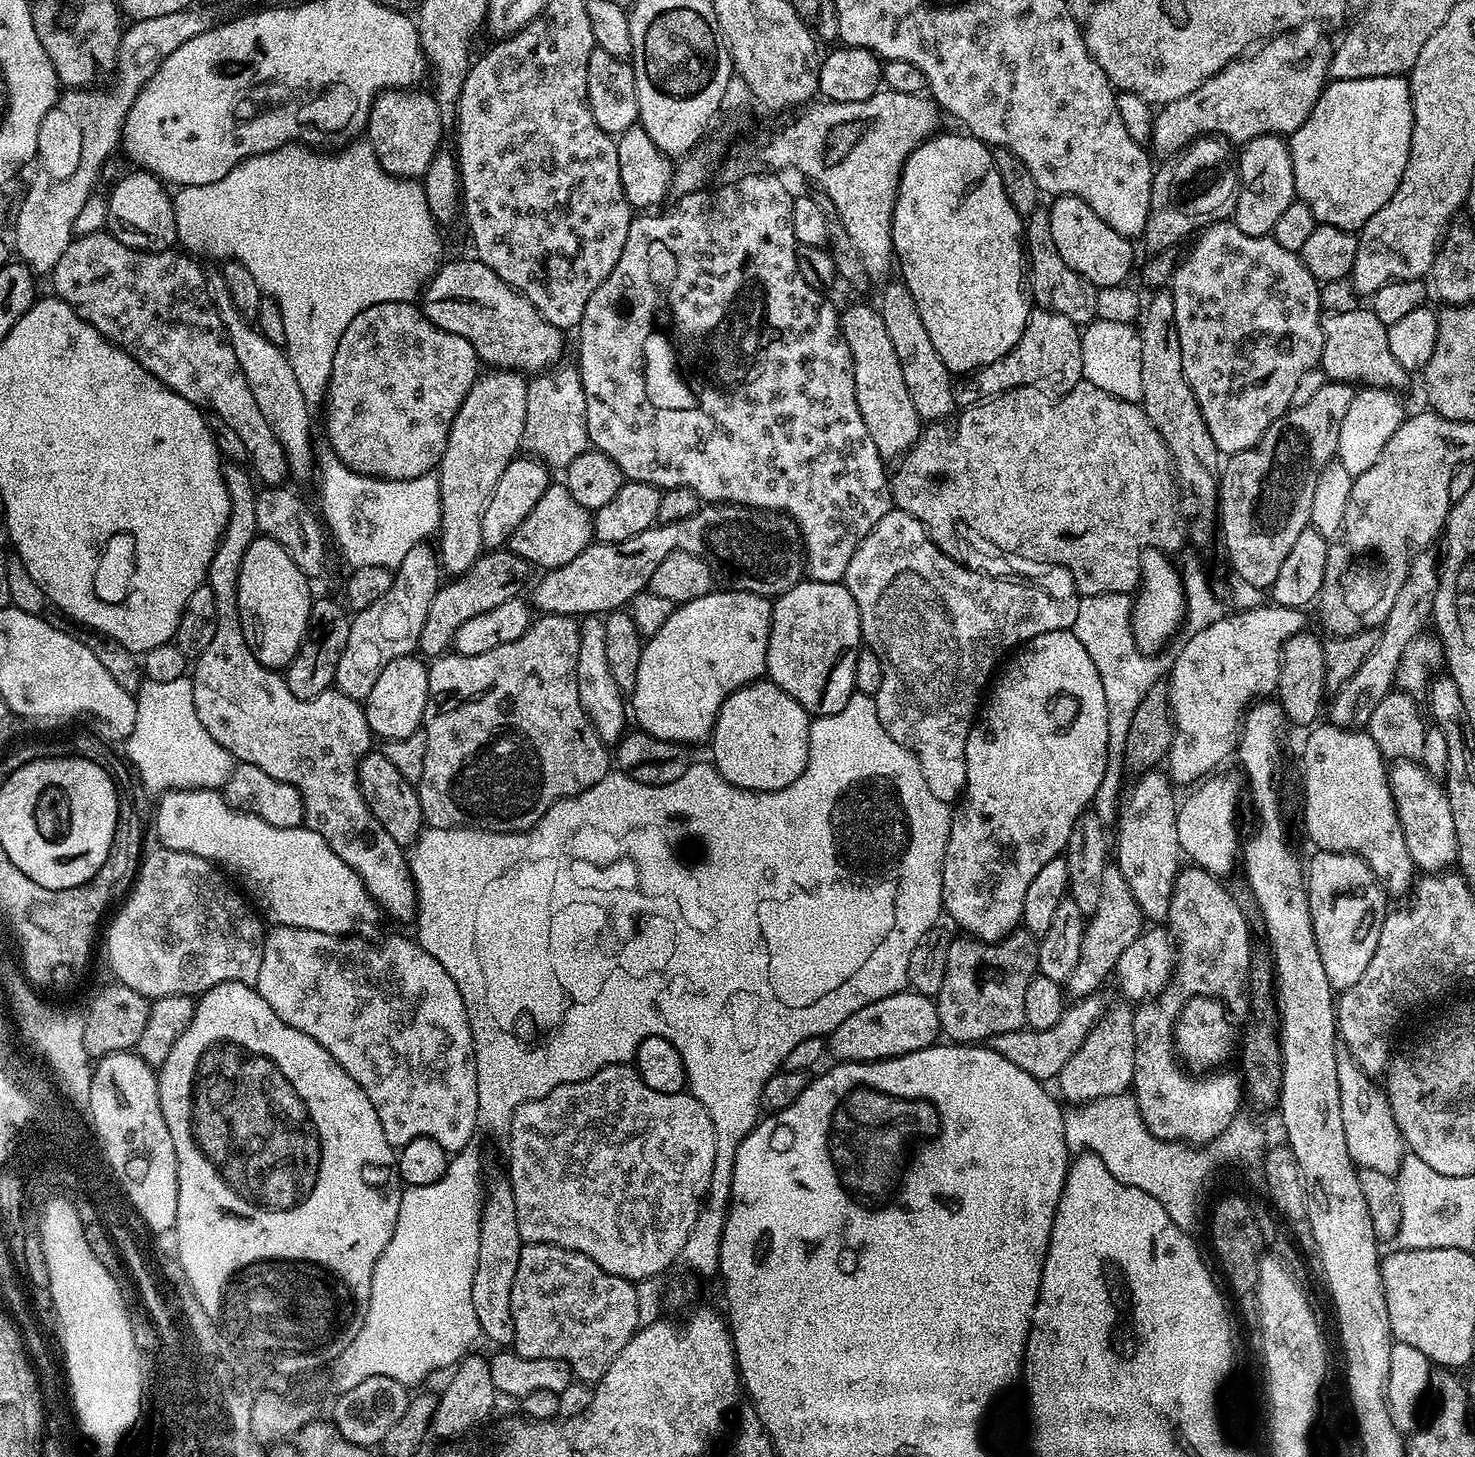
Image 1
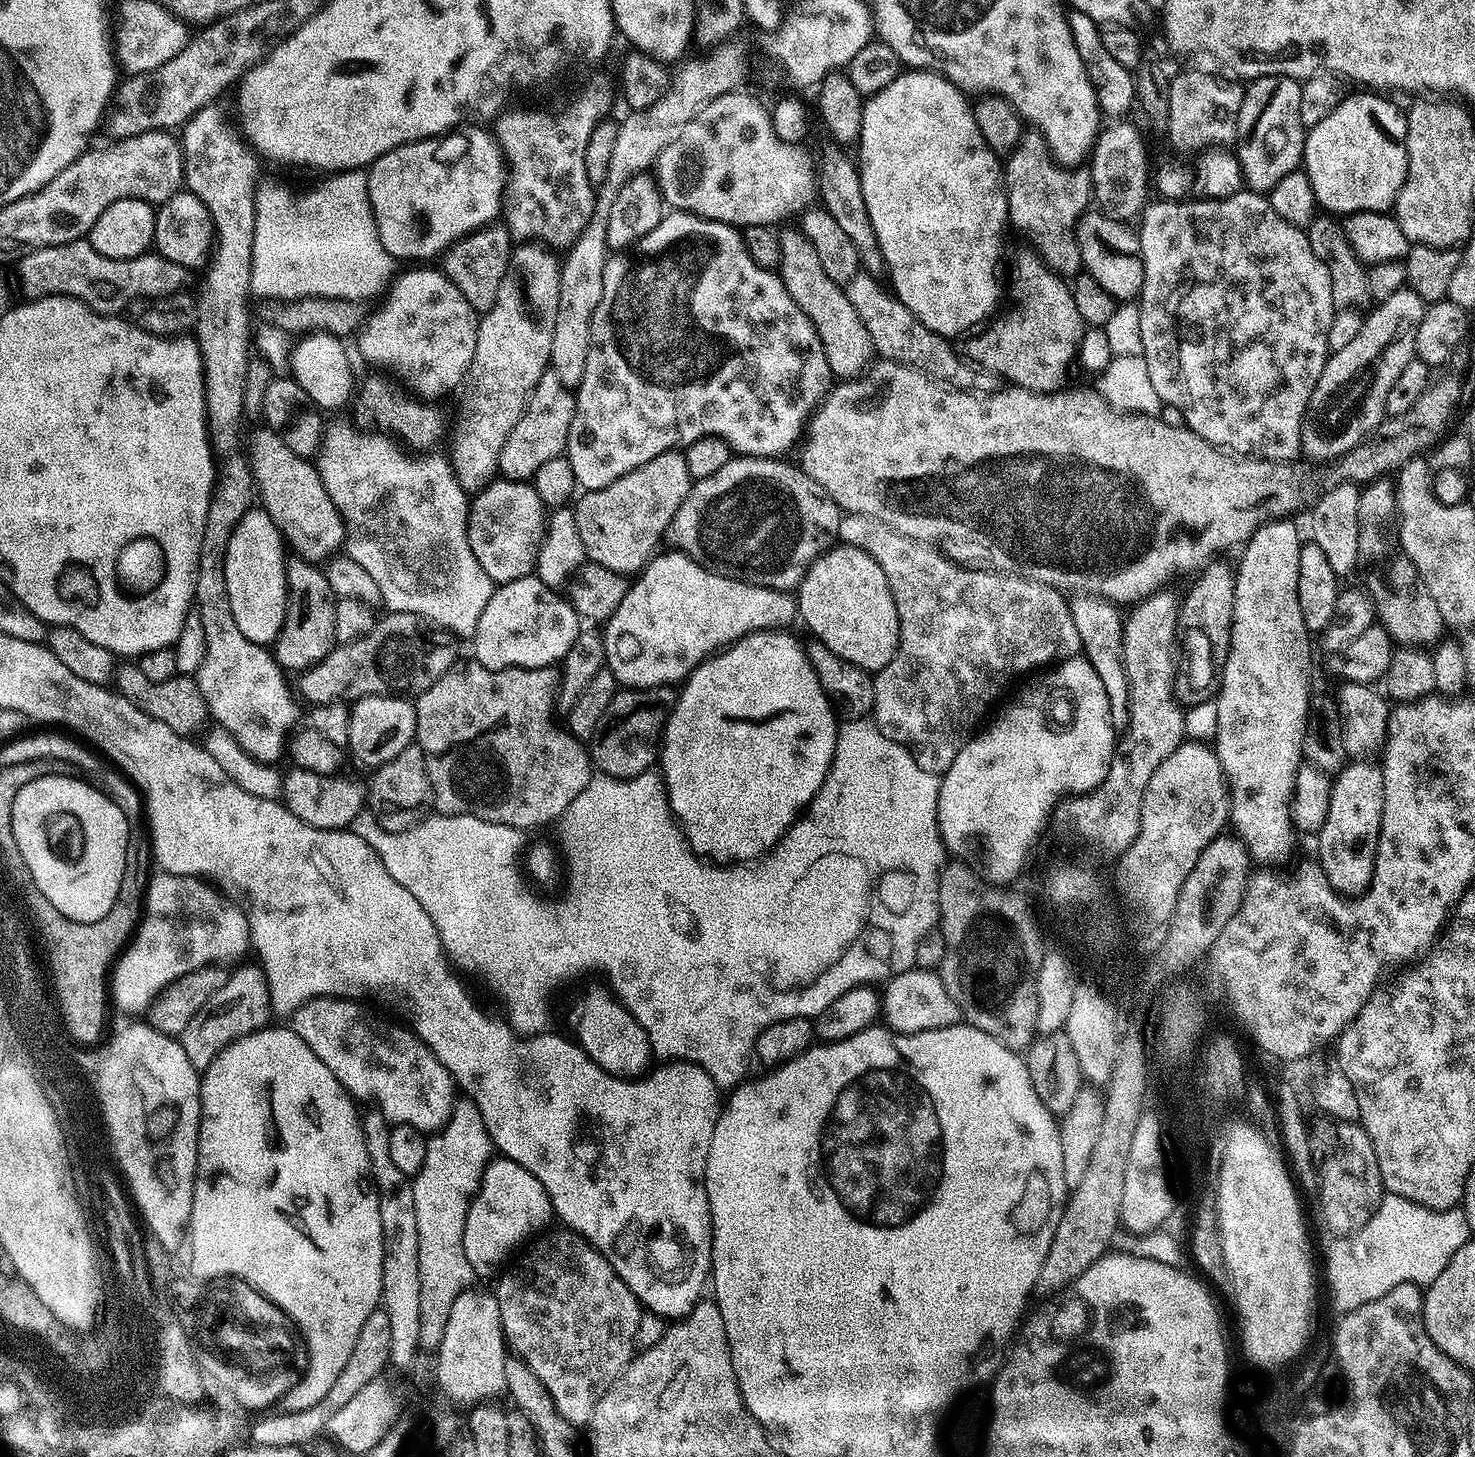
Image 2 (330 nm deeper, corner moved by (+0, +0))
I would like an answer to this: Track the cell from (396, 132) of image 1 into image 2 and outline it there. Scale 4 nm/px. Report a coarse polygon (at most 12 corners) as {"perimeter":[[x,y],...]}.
{"perimeter":[[480,126],[367,169],[382,246],[428,262],[501,215],[506,159]]}

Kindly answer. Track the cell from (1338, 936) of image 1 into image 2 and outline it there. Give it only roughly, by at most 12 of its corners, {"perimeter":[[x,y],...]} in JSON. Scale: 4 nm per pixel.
{"perimeter":[[1367,759],[1332,780],[1318,862],[1352,898],[1372,880],[1382,774]]}

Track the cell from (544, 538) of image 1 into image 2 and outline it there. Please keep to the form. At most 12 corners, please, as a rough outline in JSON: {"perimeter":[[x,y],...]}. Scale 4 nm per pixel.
{"perimeter":[[523,480],[471,497],[468,541],[497,585],[533,575],[546,527]]}

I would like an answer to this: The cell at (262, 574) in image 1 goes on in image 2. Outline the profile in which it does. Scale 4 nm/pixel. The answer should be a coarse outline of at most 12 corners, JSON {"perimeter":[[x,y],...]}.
{"perimeter":[[263,507],[230,534],[234,626],[271,645],[288,605],[286,541]]}

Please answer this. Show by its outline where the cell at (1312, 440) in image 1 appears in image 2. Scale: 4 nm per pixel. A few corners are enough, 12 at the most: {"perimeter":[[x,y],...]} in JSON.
{"perimeter":[[1405,286],[1329,355],[1302,418],[1312,460],[1385,419],[1426,307]]}

